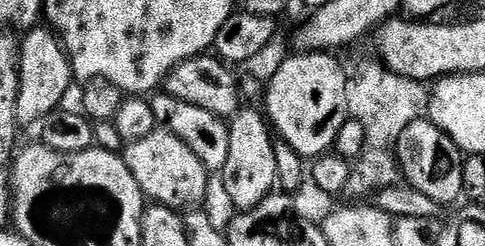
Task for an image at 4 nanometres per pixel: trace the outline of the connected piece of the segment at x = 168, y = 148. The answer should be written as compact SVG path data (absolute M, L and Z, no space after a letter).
M158 129L150 133L150 137L142 137L142 141L127 144L122 158L134 181L138 181L138 189L142 189L145 200L173 209L192 209L203 204L200 202L208 195L210 172L174 133Z

